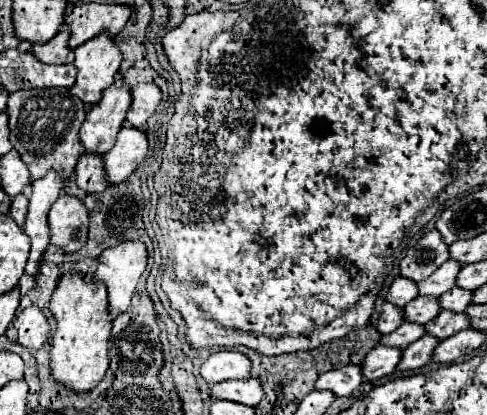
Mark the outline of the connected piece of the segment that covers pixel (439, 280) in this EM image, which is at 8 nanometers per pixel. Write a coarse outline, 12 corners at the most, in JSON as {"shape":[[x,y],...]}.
{"shape":[[444,262],[418,282],[418,296],[440,296],[456,284],[462,264]]}

